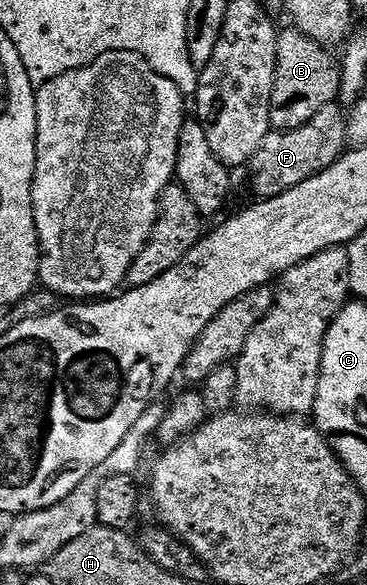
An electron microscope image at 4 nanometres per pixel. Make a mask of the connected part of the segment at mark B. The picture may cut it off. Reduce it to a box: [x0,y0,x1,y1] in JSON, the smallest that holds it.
[270,28,341,130]

